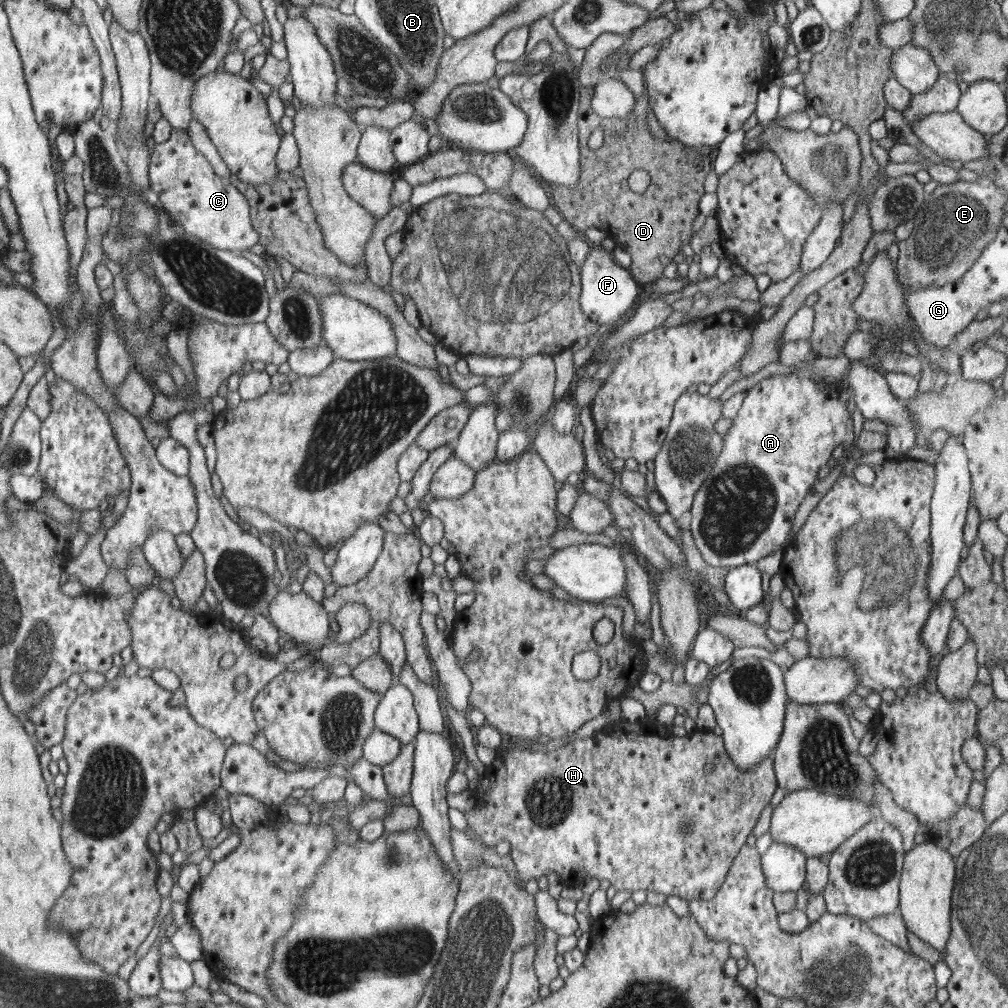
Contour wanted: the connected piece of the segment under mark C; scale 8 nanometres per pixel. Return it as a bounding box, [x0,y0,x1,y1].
[149,129,260,252]

